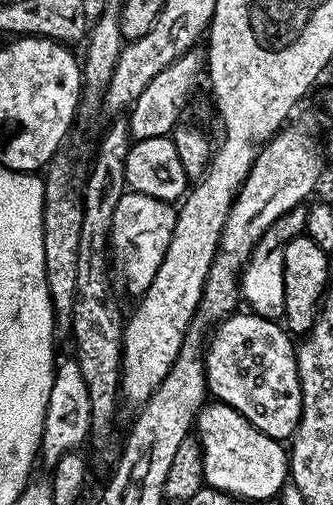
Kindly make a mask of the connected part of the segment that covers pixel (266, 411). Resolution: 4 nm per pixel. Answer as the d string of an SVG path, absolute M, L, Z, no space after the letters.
M253 313L227 315L213 328L204 347L206 385L217 402L226 403L260 433L279 441L293 436L302 416L302 386L296 343L281 322Z

